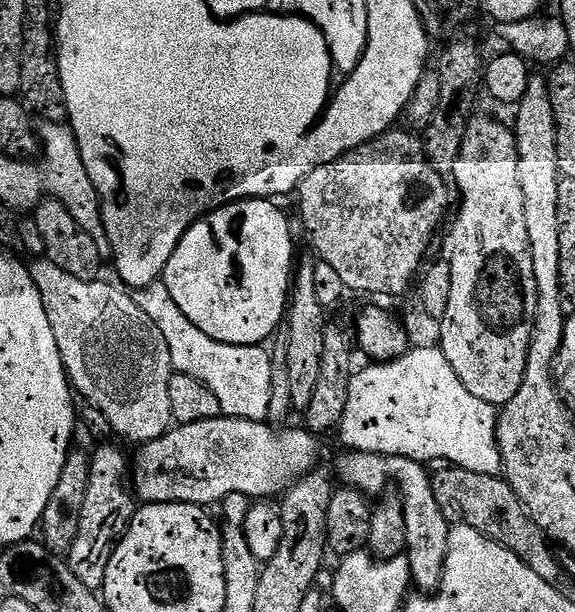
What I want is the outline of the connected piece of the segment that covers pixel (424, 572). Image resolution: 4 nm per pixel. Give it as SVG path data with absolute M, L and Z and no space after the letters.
M352 450L342 454L346 455L339 457L336 471L345 486L355 487L357 491L362 491L368 497L378 497L387 490L386 483L398 483L397 490L402 496L404 505L404 523L408 529L404 555L410 561L413 586L422 593L437 591L444 573L444 561L448 557L448 541L452 524L440 511L431 472L423 464L399 455L377 455Z

